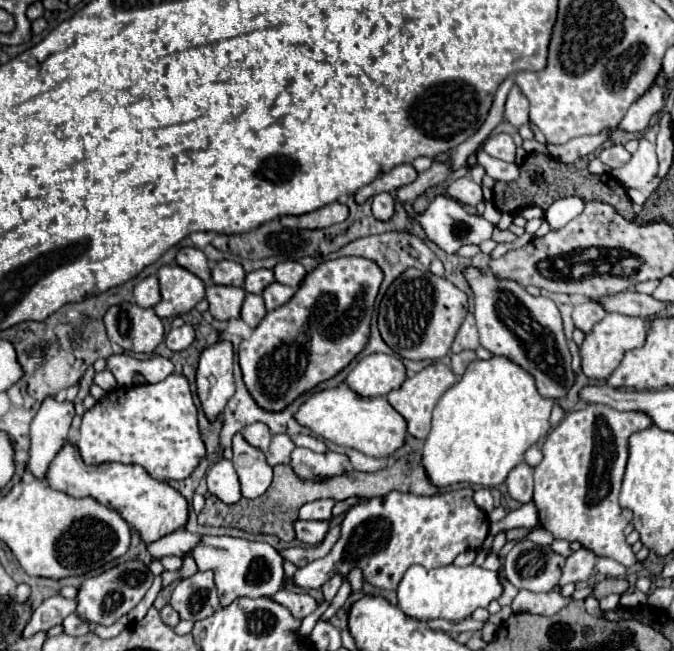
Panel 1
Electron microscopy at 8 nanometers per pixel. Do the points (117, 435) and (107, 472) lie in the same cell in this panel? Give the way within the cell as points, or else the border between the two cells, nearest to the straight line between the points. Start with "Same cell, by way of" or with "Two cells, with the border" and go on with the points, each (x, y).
Two cells, with the border (75, 445), (78, 448), (82, 461), (86, 465), (111, 462), (141, 465), (154, 479), (168, 482)

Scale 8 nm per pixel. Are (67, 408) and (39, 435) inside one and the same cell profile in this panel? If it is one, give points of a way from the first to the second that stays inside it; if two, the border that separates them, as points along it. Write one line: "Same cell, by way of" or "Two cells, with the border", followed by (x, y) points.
Same cell, by way of (47, 416)

